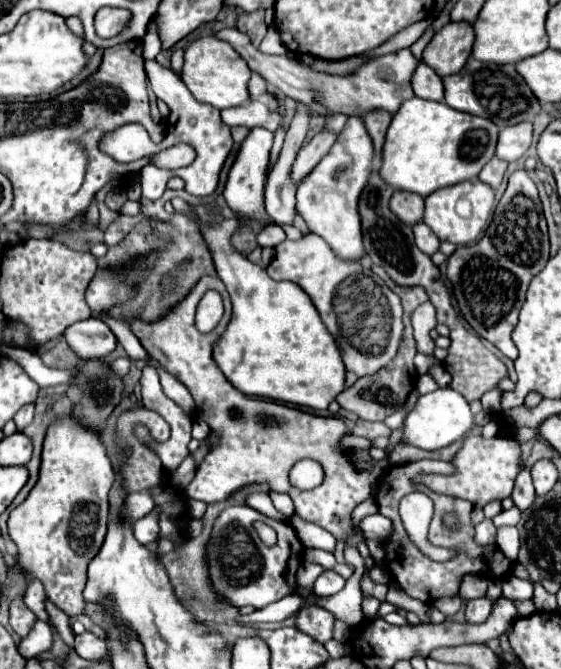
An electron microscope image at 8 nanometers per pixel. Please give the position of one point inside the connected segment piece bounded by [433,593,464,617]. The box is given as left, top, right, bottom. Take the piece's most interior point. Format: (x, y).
(449, 605)

